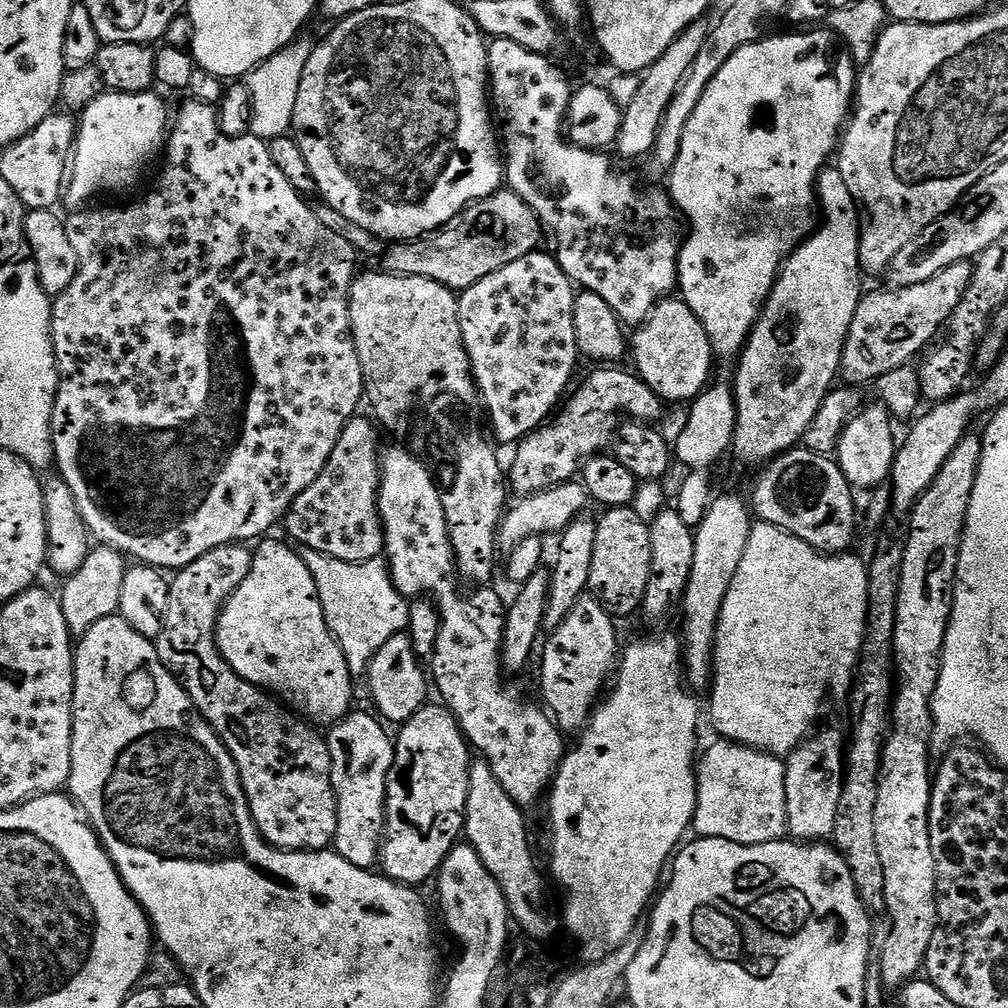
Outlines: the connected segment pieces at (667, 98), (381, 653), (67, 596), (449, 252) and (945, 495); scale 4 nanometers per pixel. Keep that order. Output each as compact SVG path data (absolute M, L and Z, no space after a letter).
M704 22L691 24L676 41L639 77L640 85L632 96L632 101L623 109L623 124L620 127L620 136L616 139L615 151L620 151L628 160L636 160L639 156L647 157L652 149L656 147L658 130L662 126L674 94L684 84L688 77L688 71L694 66L694 58L702 50L702 46L708 40L709 25Z
M407 631L398 632L394 638L390 638L390 642L386 642L386 646L382 646L382 650L378 650L378 654L374 654L368 667L367 684L368 692L376 703L375 711L389 725L403 726L410 718L414 718L414 714L418 714L420 708L429 703L430 676L420 657L416 655Z
M96 546L91 549L82 562L82 566L74 575L63 581L64 592L59 593L62 614L68 623L68 630L73 637L85 636L90 626L102 622L102 618L110 618L120 611L122 602L122 586L129 570L125 553L117 548L107 546Z
M501 190L469 204L455 220L424 236L389 243L382 257L382 268L391 276L430 278L459 294L474 286L474 282L482 282L482 278L494 274L494 270L502 270L502 266L510 266L510 262L518 262L518 258L537 251L541 247L540 236L540 220L534 210L518 194Z
M969 434L954 446L946 466L938 470L931 486L918 498L908 520L908 536L904 540L902 578L898 582L896 625L892 639L894 657L894 695L890 709L890 731L884 741L884 756L880 760L878 806L874 806L874 839L878 842L878 858L882 860L884 875L884 912L892 929L884 940L884 949L878 952L882 978L889 989L899 989L923 969L926 950L937 926L936 875L934 858L930 854L928 815L932 797L933 765L928 765L928 739L932 736L934 697L940 681L940 661L944 659L946 630L952 617L952 600L956 597L956 571L960 561L960 547L964 537L964 523L974 494L974 482L984 453L984 442L979 435Z

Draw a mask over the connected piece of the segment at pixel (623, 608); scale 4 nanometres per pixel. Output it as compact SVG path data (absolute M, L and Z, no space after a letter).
M631 506L626 508L608 508L604 517L596 520L598 535L594 541L594 559L590 566L590 582L588 592L614 618L632 616L641 611L646 594L646 582L650 582L650 526L634 514Z

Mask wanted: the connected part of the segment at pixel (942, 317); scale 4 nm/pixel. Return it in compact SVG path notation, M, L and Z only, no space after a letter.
M971 260L954 262L954 266L942 270L930 278L930 282L905 288L888 286L885 292L861 295L854 322L850 322L846 346L842 350L840 376L843 383L848 386L871 385L886 374L912 364L915 356L919 357L933 343L932 336L941 335L958 302L962 302L964 292L972 281L973 267Z

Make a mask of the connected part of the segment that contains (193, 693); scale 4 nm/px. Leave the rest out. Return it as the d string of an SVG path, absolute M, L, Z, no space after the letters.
M240 542L218 546L202 554L202 558L190 562L190 566L179 569L171 577L168 586L170 602L166 606L164 628L154 642L156 653L173 676L183 684L188 697L202 713L204 721L219 734L226 750L230 750L240 771L256 828L264 840L275 848L289 852L324 850L335 841L338 830L338 810L332 785L332 759L327 739L323 735L319 736L315 732L317 729L307 719L289 710L277 697L243 680L229 666L220 647L216 645L216 623L220 621L220 611L224 609L224 603L234 594L234 590L238 590L238 586L246 582L246 574L250 574L252 565L252 554L253 549Z

